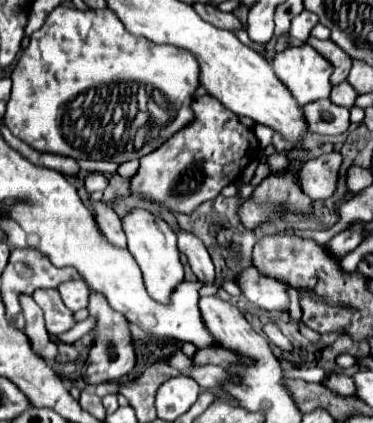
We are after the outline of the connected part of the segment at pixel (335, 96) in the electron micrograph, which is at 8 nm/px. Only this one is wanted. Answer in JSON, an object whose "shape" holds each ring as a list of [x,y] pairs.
{"shape":[[[343,81],[341,85],[337,85],[337,87],[331,89],[329,101],[335,103],[335,105],[341,105],[341,107],[347,107],[347,109],[349,109],[349,107],[353,105],[355,97],[357,97],[357,93],[351,89],[351,85],[347,85],[347,83]]]}

